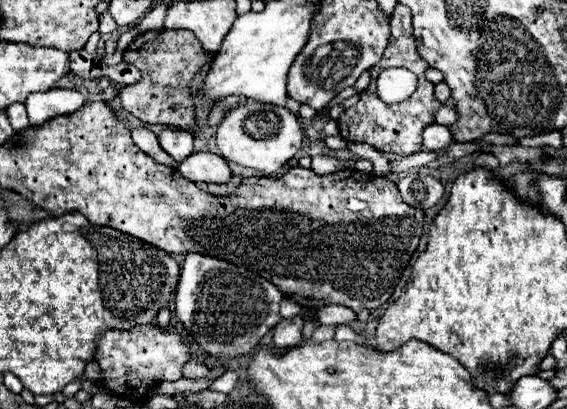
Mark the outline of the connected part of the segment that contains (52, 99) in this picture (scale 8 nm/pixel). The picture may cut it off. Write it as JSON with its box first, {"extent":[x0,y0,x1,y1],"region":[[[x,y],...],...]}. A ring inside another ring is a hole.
{"extent":[25,88,85,126],"region":[[[59,88],[31,94],[25,100],[31,126],[41,126],[41,124],[53,120],[55,116],[73,114],[75,110],[79,110],[83,106],[85,98],[75,98],[75,96],[77,96],[77,92],[59,90]]]}

